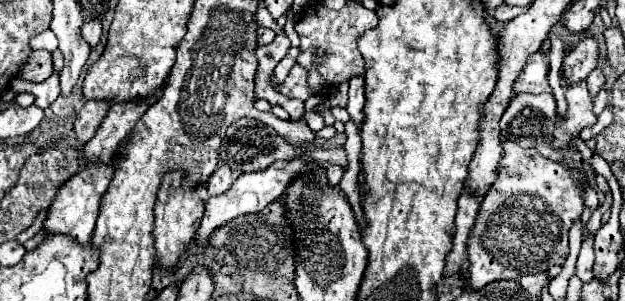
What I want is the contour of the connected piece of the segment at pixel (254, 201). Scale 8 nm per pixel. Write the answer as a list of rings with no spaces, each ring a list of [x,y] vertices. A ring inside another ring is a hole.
[[[294,158],[294,160],[278,160],[274,162],[270,168],[266,170],[260,170],[260,172],[250,172],[250,174],[242,174],[234,180],[234,184],[230,186],[228,192],[224,192],[222,196],[212,196],[208,202],[206,202],[206,210],[204,210],[204,216],[202,216],[202,222],[198,226],[198,232],[194,234],[194,244],[200,246],[200,248],[206,248],[210,244],[210,238],[214,234],[214,230],[222,228],[226,222],[238,218],[238,216],[244,216],[244,214],[252,214],[252,212],[260,212],[264,210],[270,202],[282,198],[288,190],[288,186],[292,184],[294,178],[302,176],[304,172],[310,172],[312,170],[312,164],[310,162],[304,162],[300,158]]]

